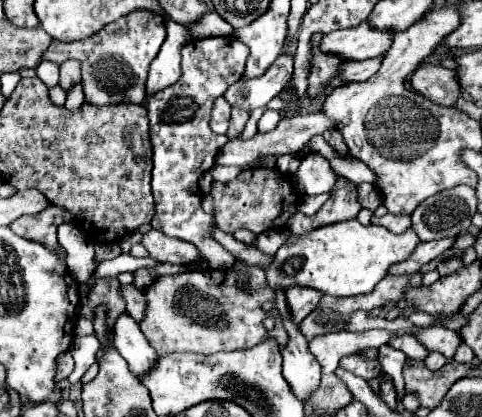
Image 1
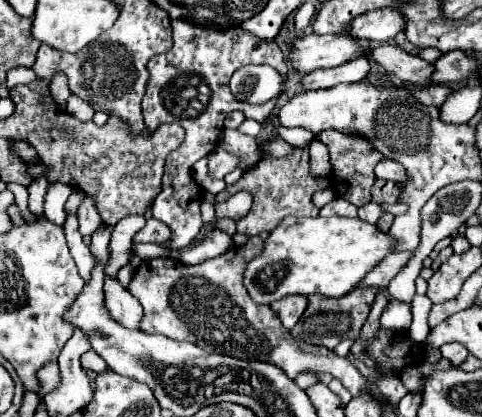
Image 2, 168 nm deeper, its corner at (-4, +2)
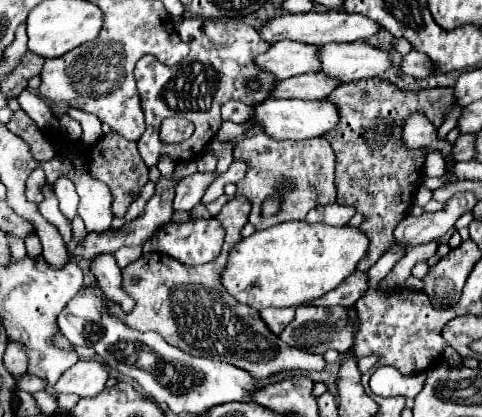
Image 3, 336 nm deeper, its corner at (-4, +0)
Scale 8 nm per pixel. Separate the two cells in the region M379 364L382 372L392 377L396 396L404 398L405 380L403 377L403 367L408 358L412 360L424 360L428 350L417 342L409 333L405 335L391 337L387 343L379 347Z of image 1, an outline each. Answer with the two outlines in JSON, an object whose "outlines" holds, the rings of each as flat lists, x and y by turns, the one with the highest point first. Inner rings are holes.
{"outlines":[[[409,333,405,335,391,337,386,343,389,347,403,351,405,355,412,360,424,360,427,356,428,350,417,342]],[[387,344,381,345,379,347,379,364,381,365,382,372,387,373,392,377,396,396,404,398,405,396,405,380,403,377,403,367,405,367,406,360,408,357,403,353,403,351,397,351,389,347]]]}

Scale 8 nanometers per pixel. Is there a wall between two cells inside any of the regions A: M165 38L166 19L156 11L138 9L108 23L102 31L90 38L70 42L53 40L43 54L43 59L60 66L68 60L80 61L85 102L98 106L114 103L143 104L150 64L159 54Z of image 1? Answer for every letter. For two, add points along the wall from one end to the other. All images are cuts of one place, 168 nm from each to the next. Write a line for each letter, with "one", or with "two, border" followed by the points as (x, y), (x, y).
A: one

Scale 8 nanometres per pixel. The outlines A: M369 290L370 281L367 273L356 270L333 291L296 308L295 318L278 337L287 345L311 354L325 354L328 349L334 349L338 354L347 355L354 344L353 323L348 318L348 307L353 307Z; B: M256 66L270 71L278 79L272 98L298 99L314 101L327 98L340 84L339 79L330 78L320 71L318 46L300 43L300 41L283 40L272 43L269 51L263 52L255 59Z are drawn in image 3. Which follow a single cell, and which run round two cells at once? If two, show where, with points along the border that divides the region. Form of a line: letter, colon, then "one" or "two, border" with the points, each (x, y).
A: two, border (308, 304), (319, 306), (342, 305), (347, 308)
B: two, border (319, 71), (309, 71), (278, 80)

